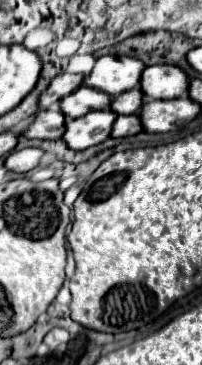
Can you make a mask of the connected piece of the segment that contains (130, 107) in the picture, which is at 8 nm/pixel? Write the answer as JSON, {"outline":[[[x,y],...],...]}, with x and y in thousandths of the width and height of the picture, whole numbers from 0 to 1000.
{"outline":[[[663,241],[663,247],[634,247],[624,258],[594,258],[584,268],[554,268],[535,301],[584,318],[594,312],[683,312],[683,301],[703,296],[703,279],[713,279],[703,252],[683,241]]]}

